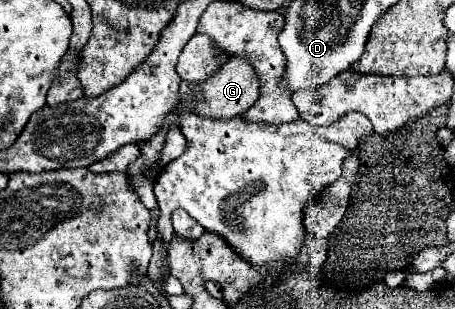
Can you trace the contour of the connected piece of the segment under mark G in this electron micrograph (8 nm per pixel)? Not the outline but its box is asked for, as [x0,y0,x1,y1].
[169,57,259,127]

